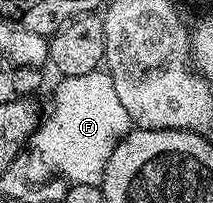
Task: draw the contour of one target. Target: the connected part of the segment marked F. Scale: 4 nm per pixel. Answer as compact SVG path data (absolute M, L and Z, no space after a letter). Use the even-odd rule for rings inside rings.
M98 70L91 74L66 76L61 85L53 92L53 105L49 113L44 113L37 129L31 137L31 148L41 152L41 156L54 168L56 175L70 185L87 183L100 185L107 162L115 150L115 146L131 130L131 121L127 110L119 102L119 94L115 94L115 86L111 82L108 71Z

